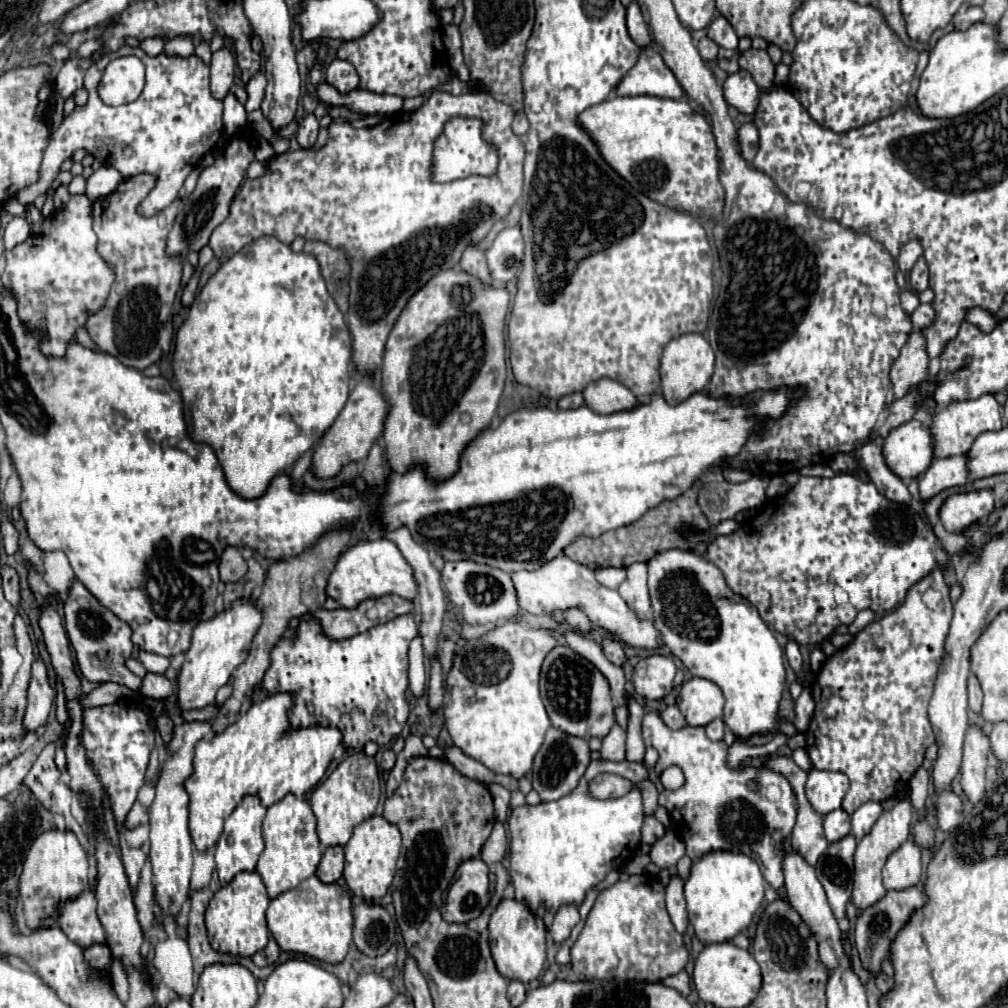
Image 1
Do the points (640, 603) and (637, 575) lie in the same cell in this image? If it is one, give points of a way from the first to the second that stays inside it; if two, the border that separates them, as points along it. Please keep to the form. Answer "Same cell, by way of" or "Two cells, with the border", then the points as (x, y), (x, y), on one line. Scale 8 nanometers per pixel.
Same cell, by way of (639, 591)

